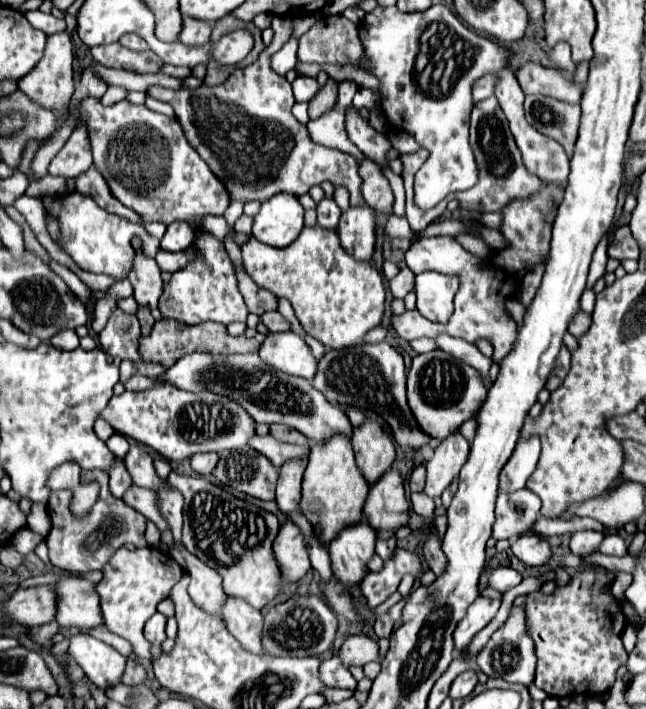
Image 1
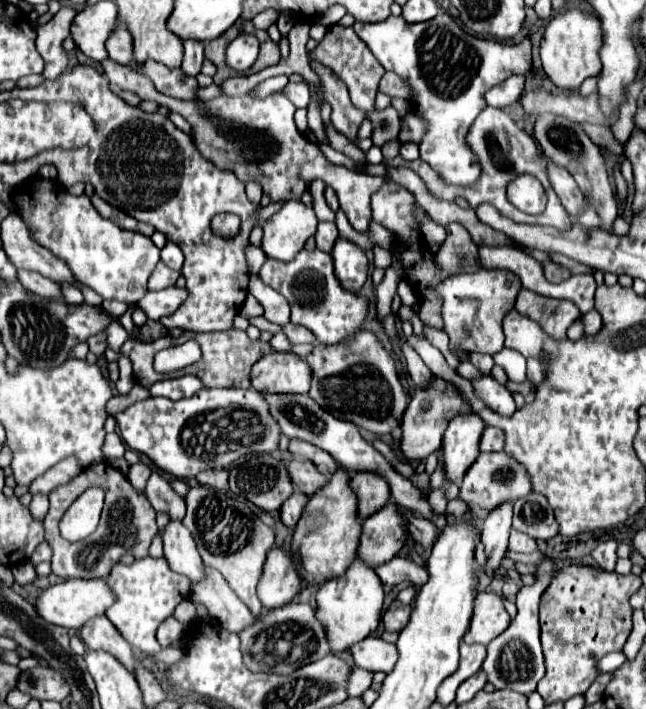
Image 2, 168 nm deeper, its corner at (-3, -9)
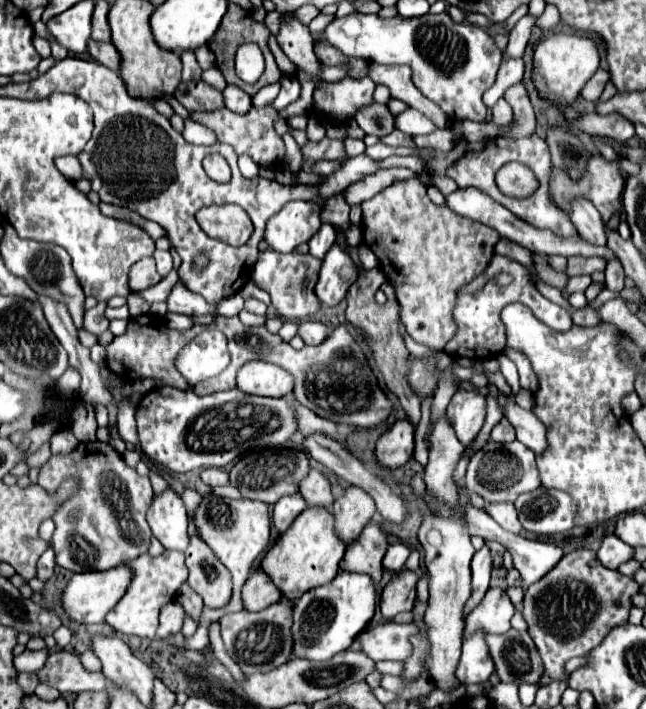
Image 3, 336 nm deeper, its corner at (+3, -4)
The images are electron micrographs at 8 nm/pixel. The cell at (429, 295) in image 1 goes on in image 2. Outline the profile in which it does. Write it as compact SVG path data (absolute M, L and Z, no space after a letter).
M480 269L478 273L460 273L450 275L440 281L434 291L442 297L442 321L444 331L450 337L450 345L458 345L464 339L464 329L474 331L474 347L466 349L468 353L498 353L504 349L504 333L502 333L502 317L514 307L516 295L520 291L520 279L510 271L498 269Z

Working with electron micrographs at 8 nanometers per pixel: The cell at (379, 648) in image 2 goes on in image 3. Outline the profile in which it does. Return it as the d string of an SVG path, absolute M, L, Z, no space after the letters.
M386 622L376 628L368 628L360 634L362 652L366 652L372 660L404 660L412 654L412 634L416 634L418 626L410 624L396 624Z

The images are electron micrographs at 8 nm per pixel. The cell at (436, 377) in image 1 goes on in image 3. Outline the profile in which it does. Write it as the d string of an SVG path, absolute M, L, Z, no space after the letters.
M408 420L396 422L388 432L384 432L376 442L376 462L382 468L396 470L402 468L414 452L414 426Z

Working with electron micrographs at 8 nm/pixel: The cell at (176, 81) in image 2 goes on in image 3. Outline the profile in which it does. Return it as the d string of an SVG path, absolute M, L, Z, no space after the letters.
M194 80L180 84L176 88L176 100L190 112L214 112L224 108L224 96L216 88L208 86L204 80Z

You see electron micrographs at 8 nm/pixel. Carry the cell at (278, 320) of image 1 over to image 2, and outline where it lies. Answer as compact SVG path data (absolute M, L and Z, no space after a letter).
M286 323L282 325L282 333L288 337L290 345L298 345L298 343L316 343L314 335L302 327L302 325L296 325L296 323Z

